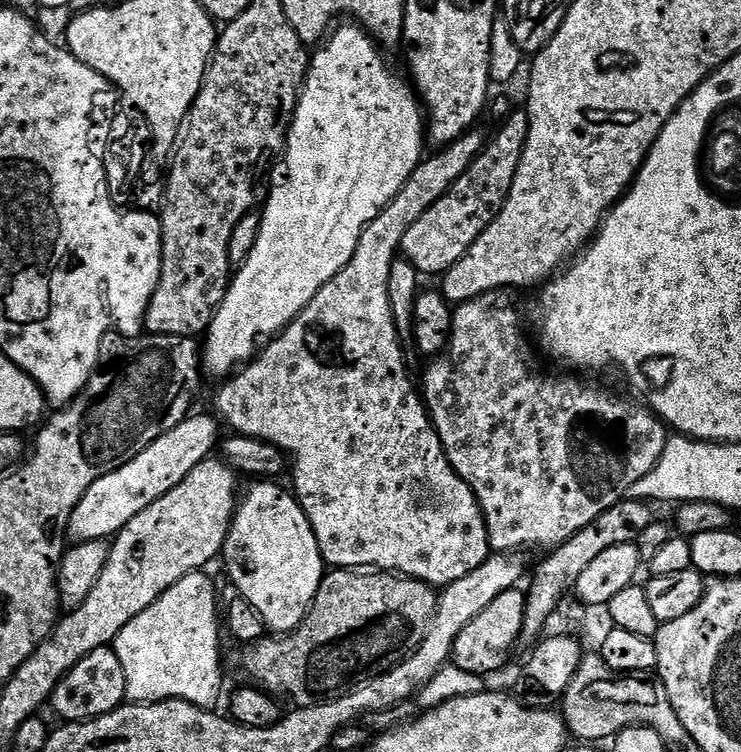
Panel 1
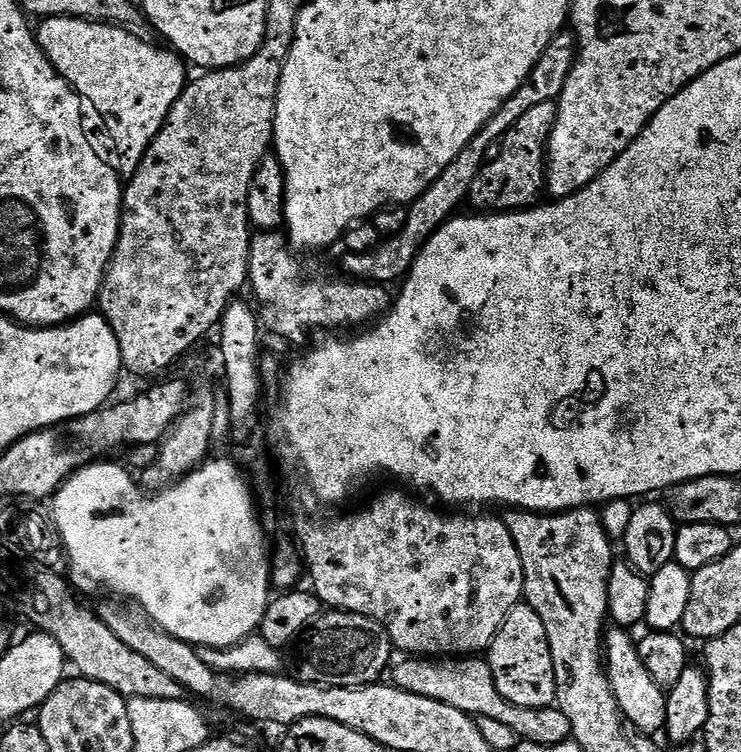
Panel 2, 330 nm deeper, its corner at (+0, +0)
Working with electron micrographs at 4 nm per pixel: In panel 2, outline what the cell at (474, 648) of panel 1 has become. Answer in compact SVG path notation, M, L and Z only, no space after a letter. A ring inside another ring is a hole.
M521 602L506 614L506 622L498 630L498 634L492 639L491 648L487 649L486 659L494 682L498 686L498 694L506 698L514 706L523 708L550 708L556 704L556 679L554 678L554 658L550 654L550 642L546 638L546 626L542 626L542 618L527 602Z

